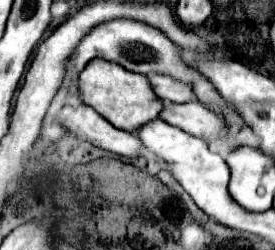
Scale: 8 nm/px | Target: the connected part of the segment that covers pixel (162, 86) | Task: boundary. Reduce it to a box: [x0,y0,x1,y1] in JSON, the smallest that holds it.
[149,74,197,104]

